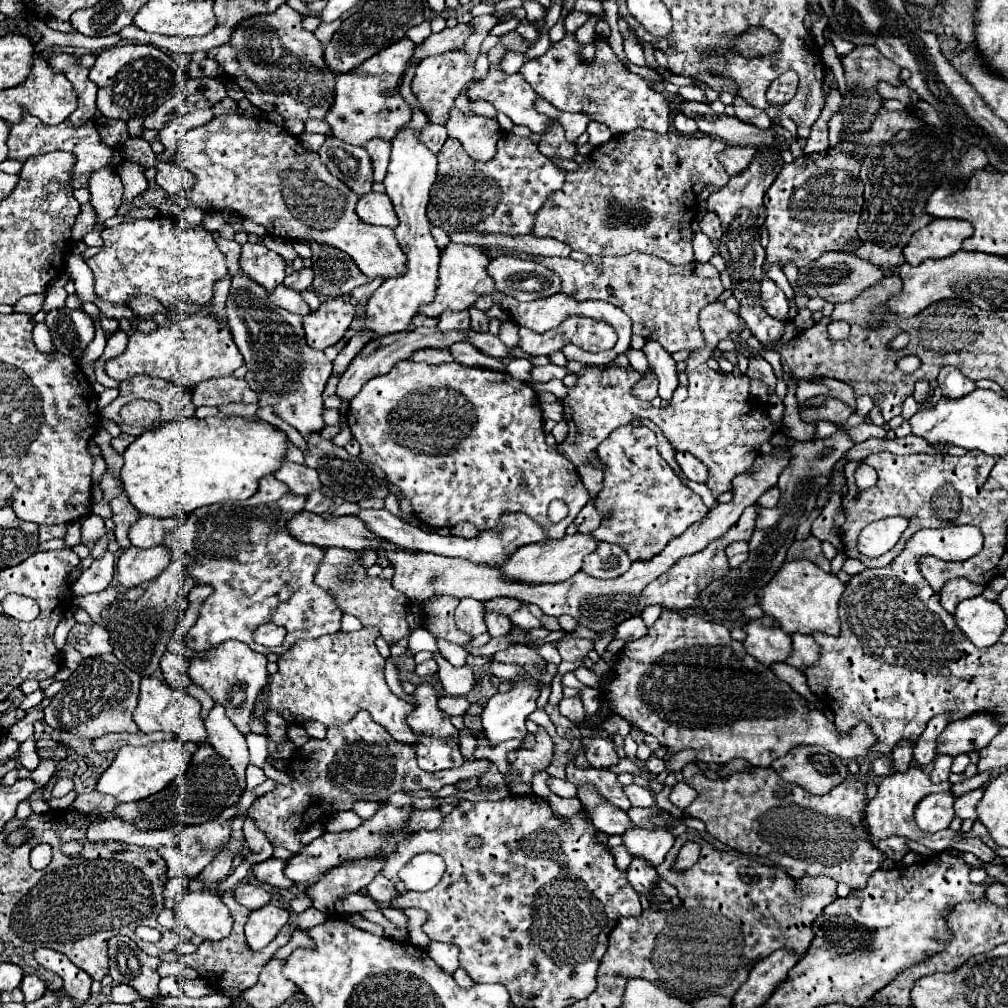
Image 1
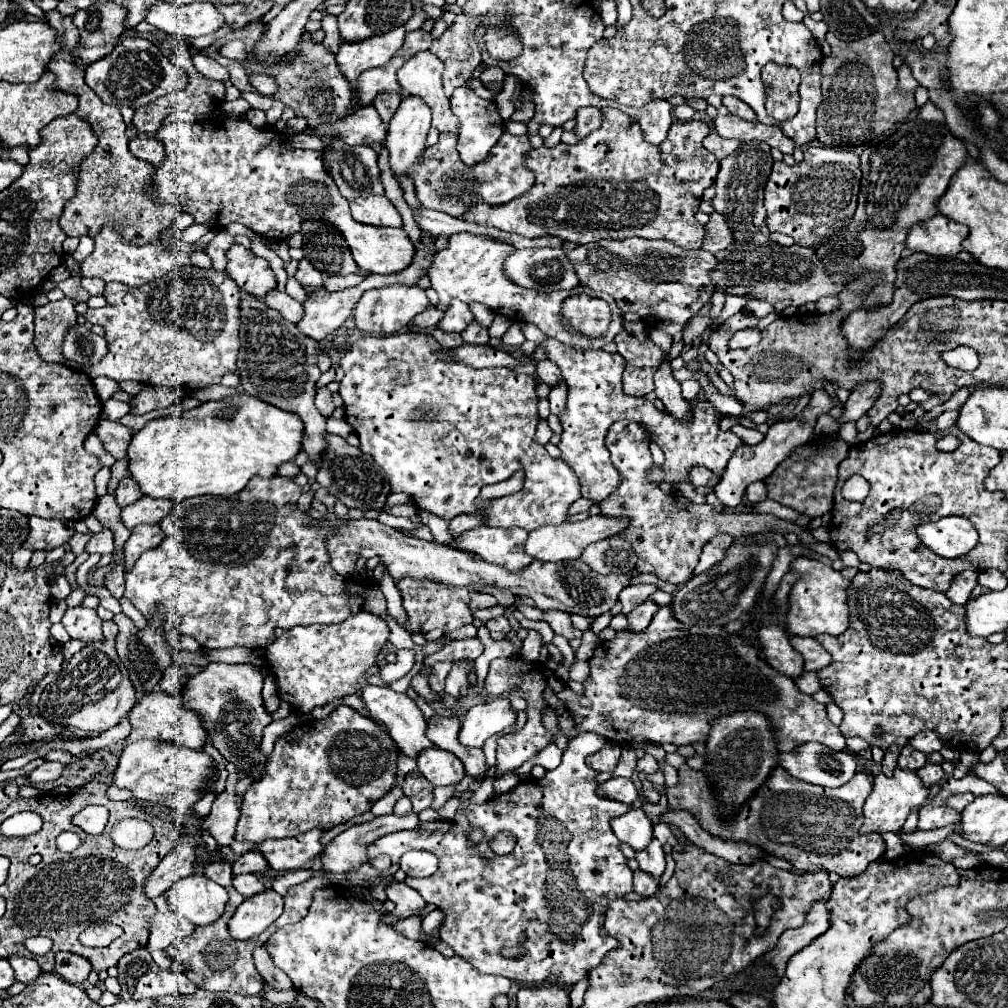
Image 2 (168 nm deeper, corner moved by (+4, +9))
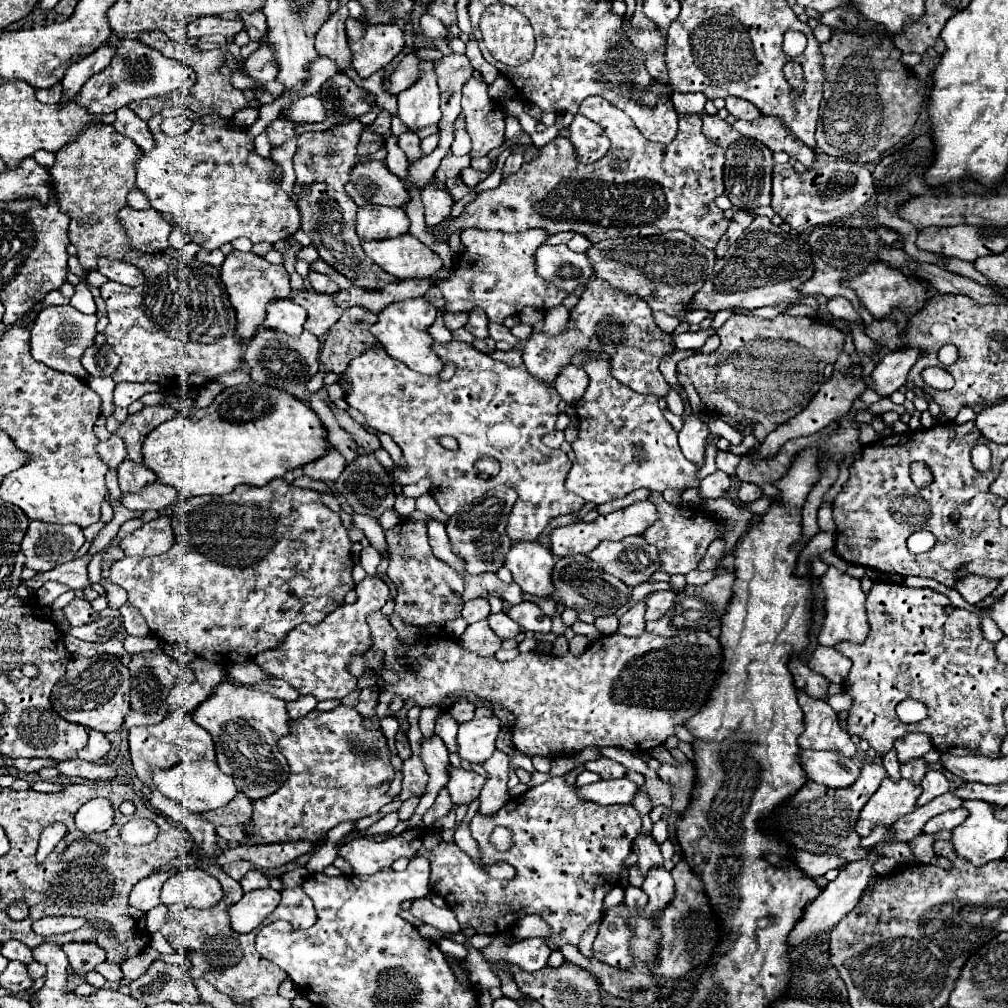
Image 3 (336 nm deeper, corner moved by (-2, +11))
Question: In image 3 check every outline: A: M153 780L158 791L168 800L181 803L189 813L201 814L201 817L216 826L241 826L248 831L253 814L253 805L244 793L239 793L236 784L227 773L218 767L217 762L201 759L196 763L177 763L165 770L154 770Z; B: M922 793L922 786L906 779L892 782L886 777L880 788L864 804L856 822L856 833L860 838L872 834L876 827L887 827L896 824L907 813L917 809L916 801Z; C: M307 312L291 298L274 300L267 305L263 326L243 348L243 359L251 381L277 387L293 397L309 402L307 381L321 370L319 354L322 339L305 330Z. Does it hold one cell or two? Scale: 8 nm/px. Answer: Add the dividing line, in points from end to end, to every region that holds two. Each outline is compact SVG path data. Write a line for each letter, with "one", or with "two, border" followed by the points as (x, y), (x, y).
A: two, border (238, 792), (225, 805), (201, 814)
B: one
C: two, border (262, 326), (284, 332), (287, 335), (298, 335), (305, 330)

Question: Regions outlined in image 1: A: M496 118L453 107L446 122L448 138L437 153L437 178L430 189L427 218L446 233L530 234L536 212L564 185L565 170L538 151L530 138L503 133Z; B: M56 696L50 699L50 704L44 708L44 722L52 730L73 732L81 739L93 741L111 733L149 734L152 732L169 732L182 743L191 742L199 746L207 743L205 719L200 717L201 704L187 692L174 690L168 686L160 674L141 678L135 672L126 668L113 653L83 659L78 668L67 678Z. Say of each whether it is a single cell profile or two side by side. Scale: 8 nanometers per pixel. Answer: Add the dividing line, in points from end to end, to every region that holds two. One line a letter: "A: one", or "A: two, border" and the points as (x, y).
A: two, border (503, 133), (497, 142), (495, 153), (487, 161), (472, 158), (455, 138), (448, 137)
B: two, border (141, 678), (138, 698), (131, 715), (141, 732)

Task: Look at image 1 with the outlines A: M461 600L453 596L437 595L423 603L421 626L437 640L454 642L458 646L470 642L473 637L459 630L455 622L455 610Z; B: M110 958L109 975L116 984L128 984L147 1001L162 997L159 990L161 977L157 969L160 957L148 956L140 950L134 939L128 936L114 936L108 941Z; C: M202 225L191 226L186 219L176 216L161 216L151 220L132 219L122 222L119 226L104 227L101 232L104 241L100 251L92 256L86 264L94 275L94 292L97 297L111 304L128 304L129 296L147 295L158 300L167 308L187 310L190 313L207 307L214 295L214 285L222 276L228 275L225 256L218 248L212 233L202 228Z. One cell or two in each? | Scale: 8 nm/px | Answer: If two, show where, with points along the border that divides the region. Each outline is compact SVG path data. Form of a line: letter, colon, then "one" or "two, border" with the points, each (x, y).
A: one
B: one
C: one

